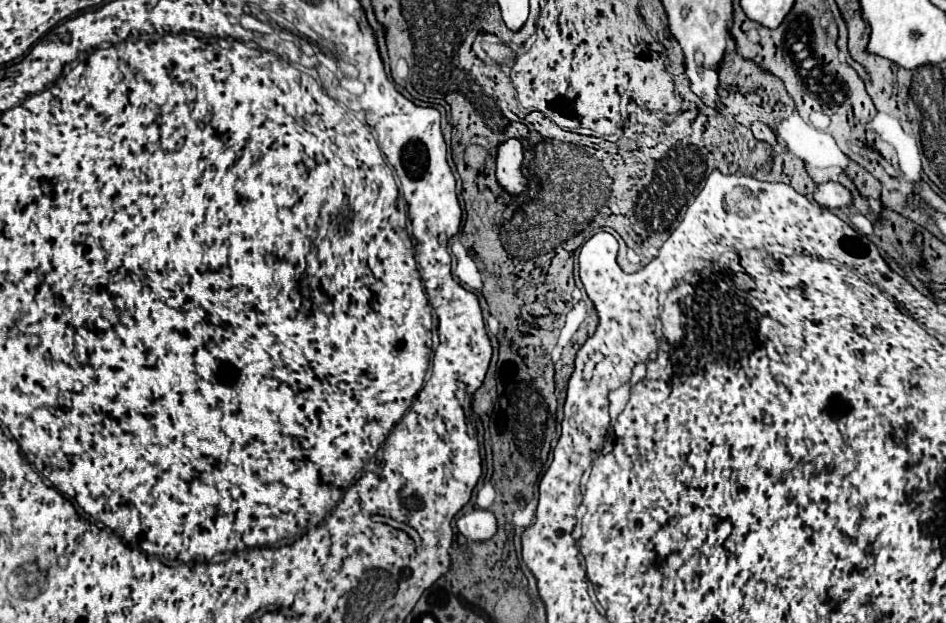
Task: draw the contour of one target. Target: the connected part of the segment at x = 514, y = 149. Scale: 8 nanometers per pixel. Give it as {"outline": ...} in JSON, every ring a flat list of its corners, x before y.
{"outline":[[509,138,497,146,497,182,511,196,519,196,529,188,529,178,523,174,521,140]]}

